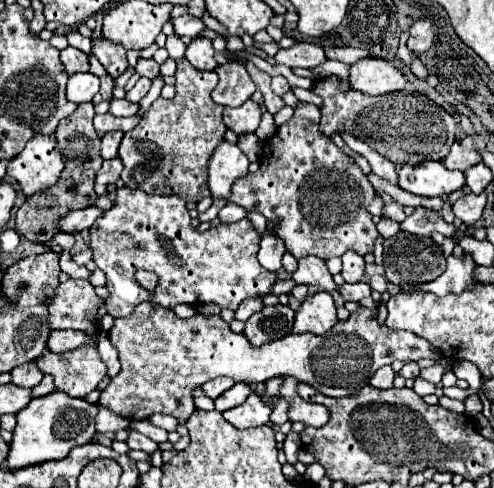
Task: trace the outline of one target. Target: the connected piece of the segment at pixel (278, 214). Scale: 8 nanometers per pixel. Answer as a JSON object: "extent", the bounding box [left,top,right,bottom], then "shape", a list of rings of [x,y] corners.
{"extent":[230,102,378,260],"shape":[[[298,102],[294,108],[294,116],[278,126],[276,134],[264,144],[264,160],[260,160],[260,168],[254,174],[246,174],[232,184],[230,200],[250,212],[264,214],[268,220],[268,230],[282,238],[286,250],[294,258],[306,258],[310,254],[320,256],[322,260],[330,260],[334,256],[342,256],[346,250],[354,250],[360,256],[374,250],[374,240],[378,238],[376,224],[372,222],[372,214],[368,212],[368,204],[374,200],[376,192],[362,174],[360,166],[344,154],[330,138],[320,134],[320,108],[308,102]]]}

